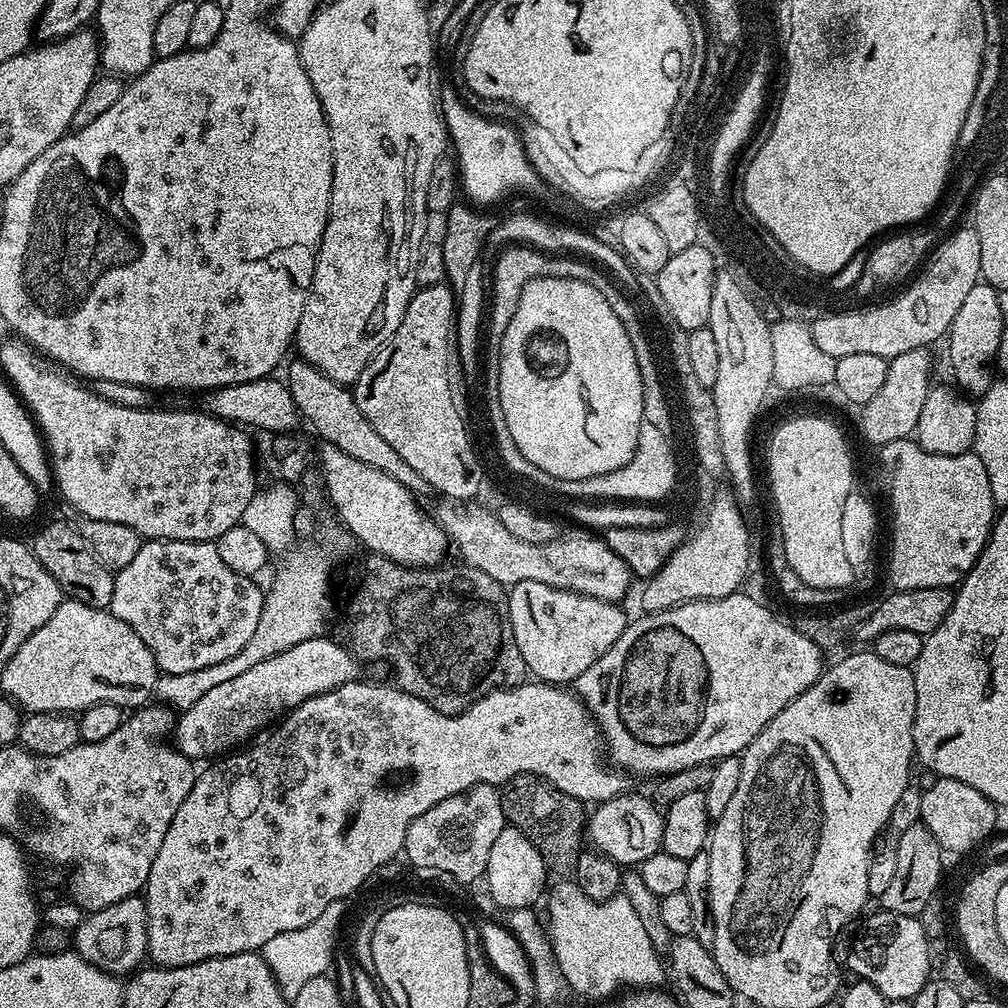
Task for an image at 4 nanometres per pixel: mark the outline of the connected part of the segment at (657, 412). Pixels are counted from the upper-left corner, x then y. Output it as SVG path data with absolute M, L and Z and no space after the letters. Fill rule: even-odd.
M508 246L503 249L494 261L492 272L492 312L486 316L486 332L492 335L493 341L500 341L506 326L510 326L510 318L514 318L514 310L518 306L518 298L522 298L522 290L526 282L534 278L574 278L578 282L586 282L610 302L610 310L618 314L618 318L626 326L626 334L630 334L630 342L634 346L634 358L638 358L638 366L642 374L642 410L644 419L656 420L654 426L658 429L668 428L668 412L664 412L664 396L660 396L660 384L656 384L656 372L652 372L652 360L648 360L648 348L644 348L646 341L650 339L649 333L642 336L640 333L646 330L645 325L636 314L636 308L623 296L621 285L611 275L605 274L595 263L584 258L573 258L568 254L549 254L547 251L539 251L529 246Z

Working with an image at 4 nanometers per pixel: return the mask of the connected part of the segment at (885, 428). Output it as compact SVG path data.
M928 348L906 350L906 354L898 354L888 360L886 382L870 402L862 406L864 412L860 416L860 428L864 436L875 446L883 446L890 442L907 440L915 433L922 415L922 408L932 380L932 356Z

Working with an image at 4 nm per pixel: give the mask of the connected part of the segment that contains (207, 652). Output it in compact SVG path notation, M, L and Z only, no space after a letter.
M145 539L140 545L138 554L134 554L134 559L127 566L122 566L120 572L115 573L114 598L110 605L110 611L119 620L126 622L130 626L130 630L134 630L134 634L138 634L138 638L142 638L142 642L146 642L146 646L150 646L150 650L154 654L154 662L163 675L190 674L190 670L206 670L206 666L218 666L218 662L226 662L226 658L234 658L234 654L238 654L238 650L242 650L242 646L246 646L246 642L250 642L250 637L254 635L254 629L258 626L258 618L262 618L262 606L264 605L265 589L259 588L255 584L256 582L253 577L243 576L230 570L230 567L222 562L215 543L207 540L186 542L185 540Z

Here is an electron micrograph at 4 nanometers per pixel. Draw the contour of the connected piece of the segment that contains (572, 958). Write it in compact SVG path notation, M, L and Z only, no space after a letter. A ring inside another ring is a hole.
M575 882L560 884L556 889L549 891L548 918L546 924L548 935L552 938L554 958L564 975L565 985L572 988L580 996L588 1000L604 1000L607 996L615 997L619 988L622 990L652 990L666 980L666 964L661 953L654 950L646 930L634 906L630 906L630 898L622 894L611 896L608 900L595 900L582 894L582 890Z

